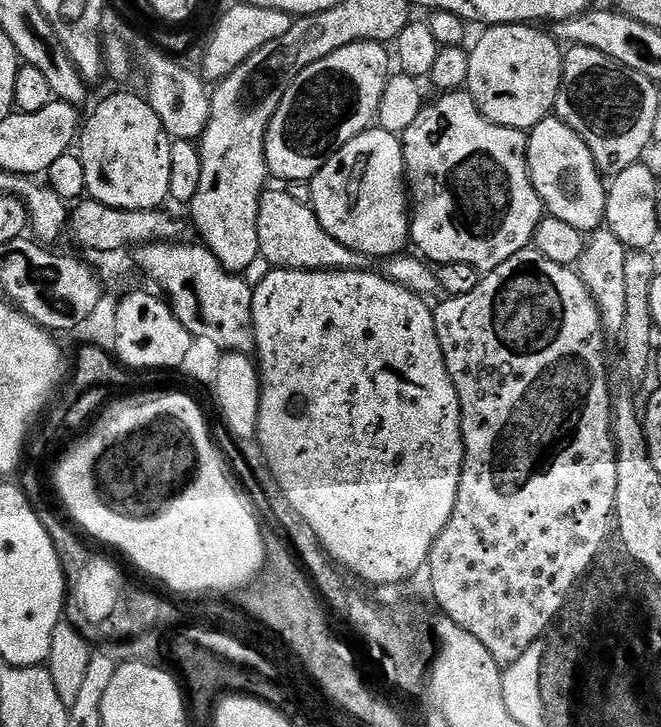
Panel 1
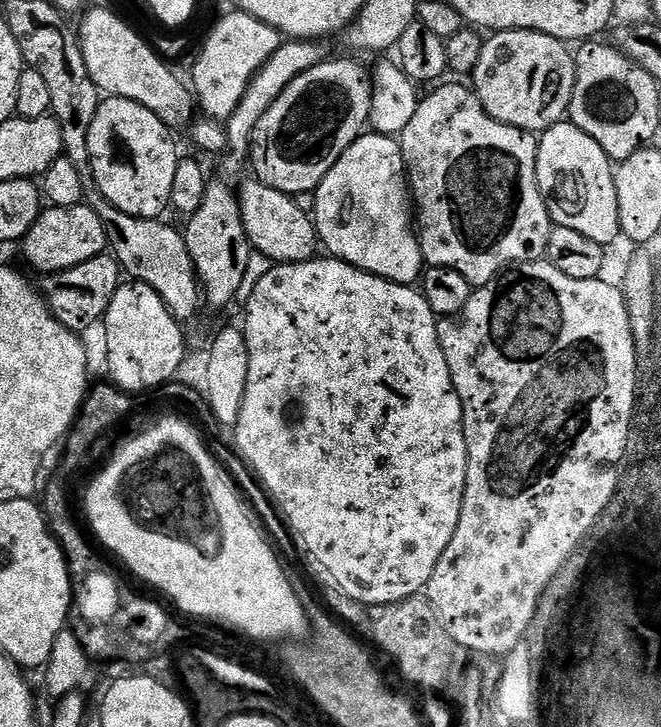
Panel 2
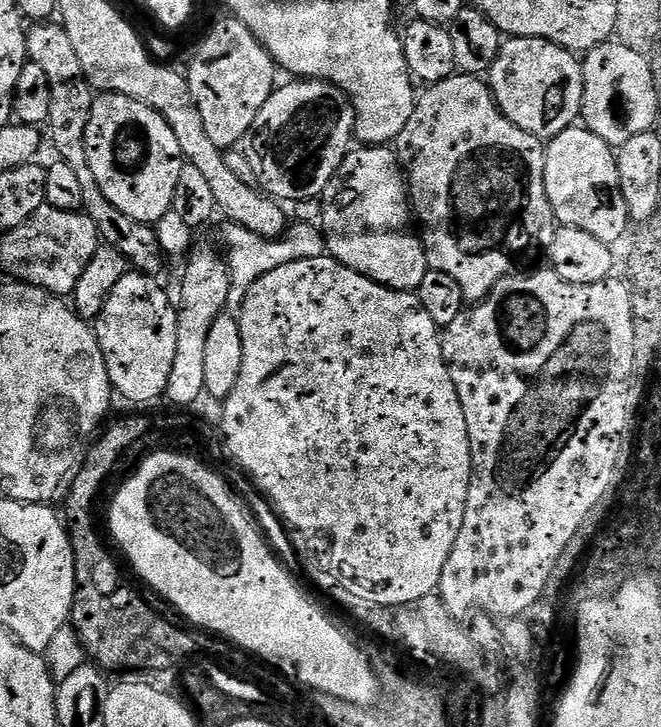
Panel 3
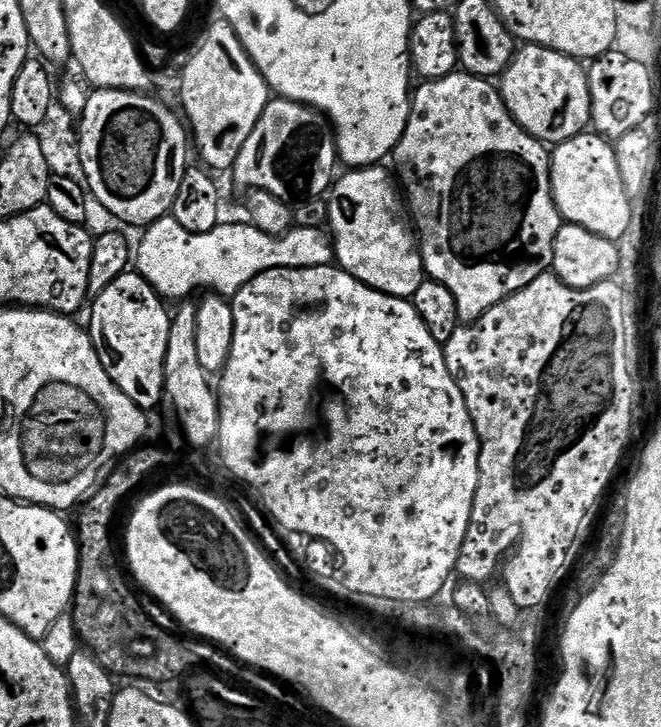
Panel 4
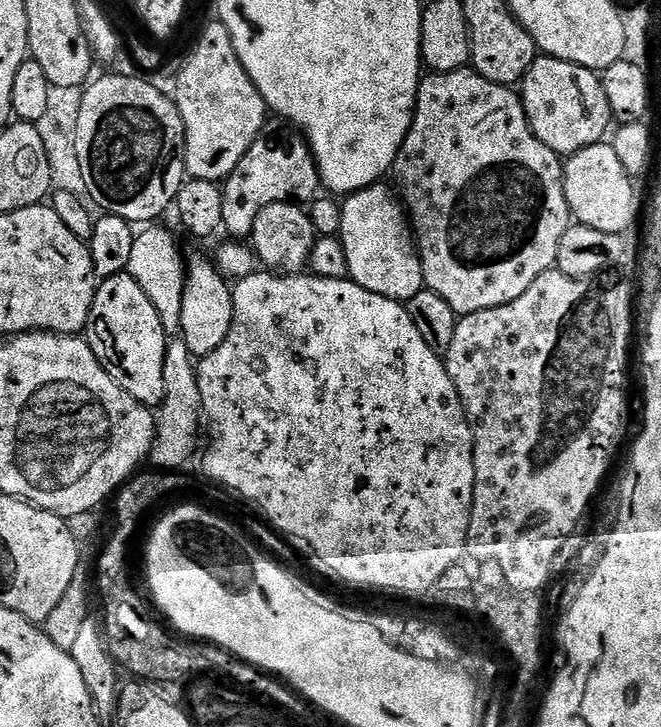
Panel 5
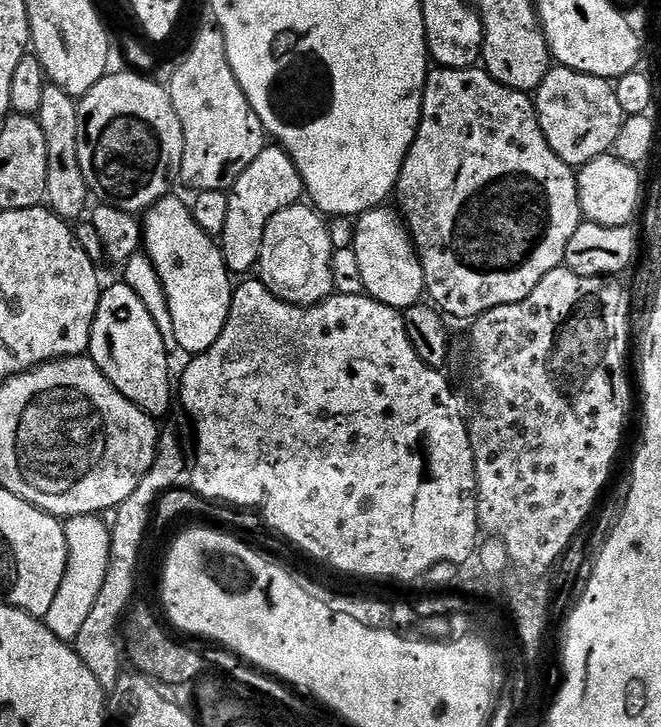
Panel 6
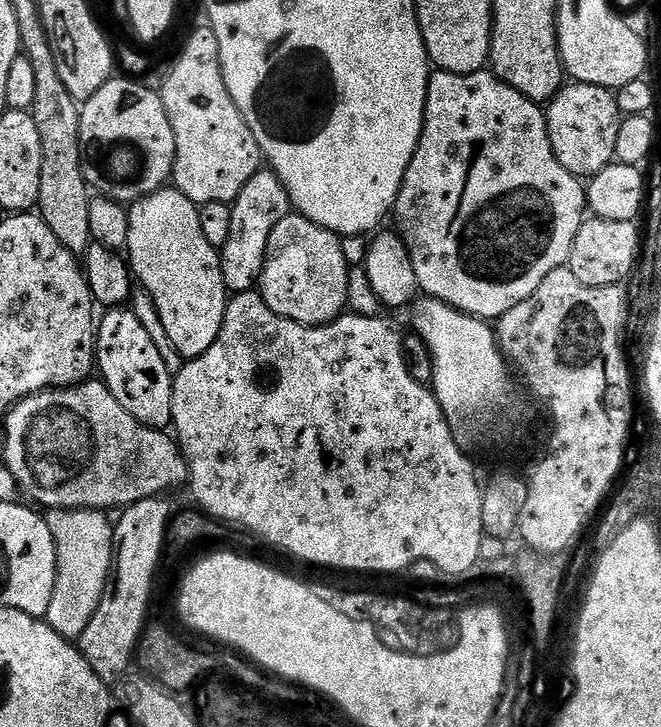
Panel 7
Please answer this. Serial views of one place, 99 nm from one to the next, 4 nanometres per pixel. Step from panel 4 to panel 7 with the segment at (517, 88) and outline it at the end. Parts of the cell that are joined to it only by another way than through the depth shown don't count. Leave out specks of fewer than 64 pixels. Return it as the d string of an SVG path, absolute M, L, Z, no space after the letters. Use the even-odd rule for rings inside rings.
M565 83L551 97L546 115L552 149L567 172L581 178L591 178L616 160L622 113L615 95L609 89L597 84Z

